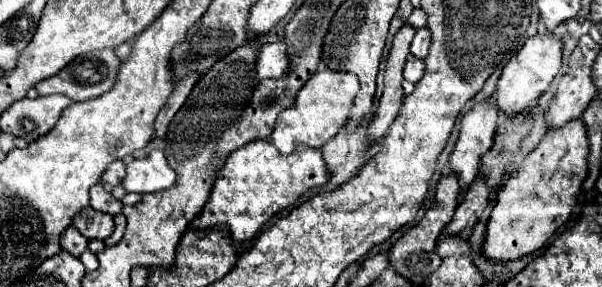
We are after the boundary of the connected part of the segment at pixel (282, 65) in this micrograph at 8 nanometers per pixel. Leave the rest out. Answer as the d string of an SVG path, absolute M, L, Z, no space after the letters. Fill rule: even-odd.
M283 41L265 43L257 57L259 79L281 79L289 71L289 55Z

